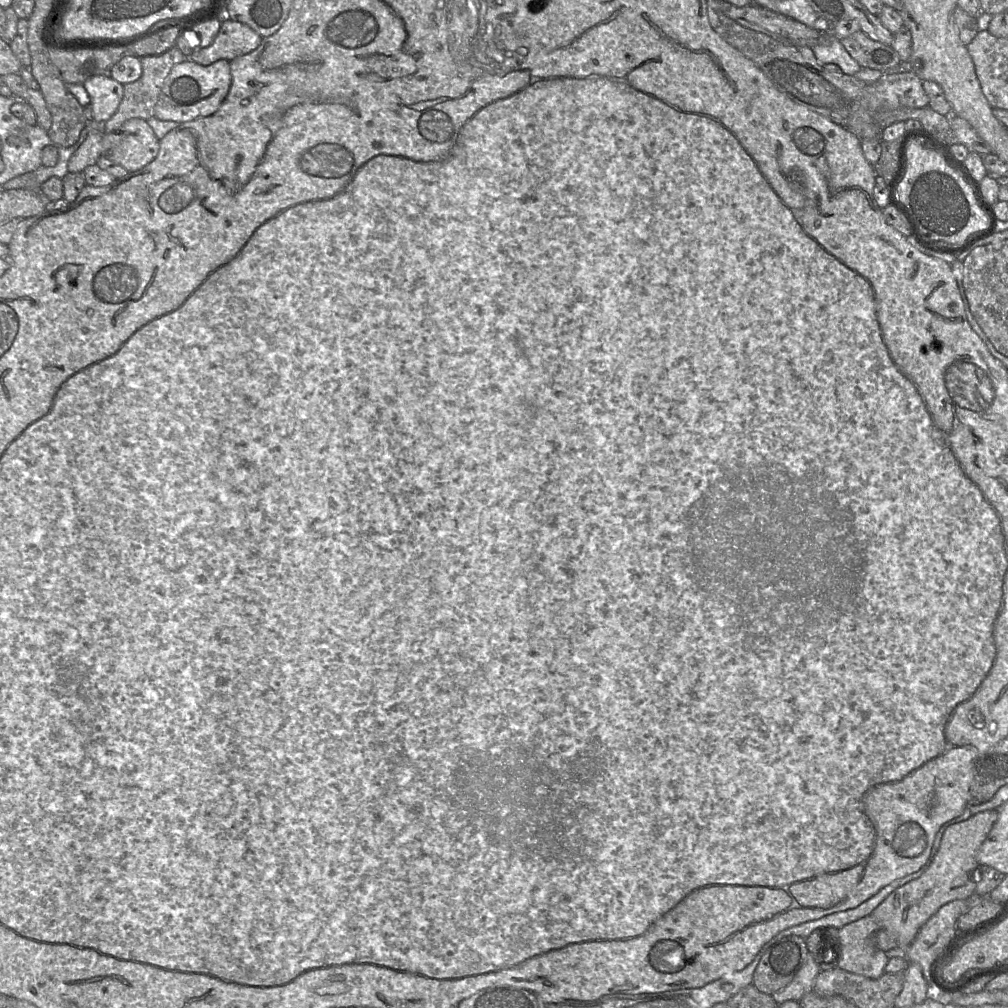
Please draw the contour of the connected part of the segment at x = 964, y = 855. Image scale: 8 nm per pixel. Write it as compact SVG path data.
M989 809L971 815L968 819L948 826L942 836L939 849L928 869L917 879L906 883L894 890L870 915L876 920L881 929L894 936L898 947L906 949L917 936L920 928L943 905L953 901L966 899L975 893L976 883L970 879L972 871L979 866L977 853L992 829L998 817L998 810Z

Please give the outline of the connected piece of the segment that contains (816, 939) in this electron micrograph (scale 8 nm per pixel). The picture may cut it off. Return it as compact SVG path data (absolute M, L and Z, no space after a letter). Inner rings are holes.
M835 927L820 928L805 938L809 952L817 955L816 962L824 969L837 967L838 930Z

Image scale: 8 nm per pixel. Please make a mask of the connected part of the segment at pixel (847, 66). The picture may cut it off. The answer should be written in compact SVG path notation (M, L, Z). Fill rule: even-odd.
M830 31L820 33L820 42L812 47L818 63L821 66L836 64L843 74L854 76L862 67L847 52L840 39Z

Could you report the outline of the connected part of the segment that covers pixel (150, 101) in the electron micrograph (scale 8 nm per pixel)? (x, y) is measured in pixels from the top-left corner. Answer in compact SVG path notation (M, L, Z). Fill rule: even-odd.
M176 46L160 55L141 57L141 77L124 85L123 99L117 111L101 124L103 132L112 132L131 118L147 120L153 117L154 107L172 67L186 58Z

